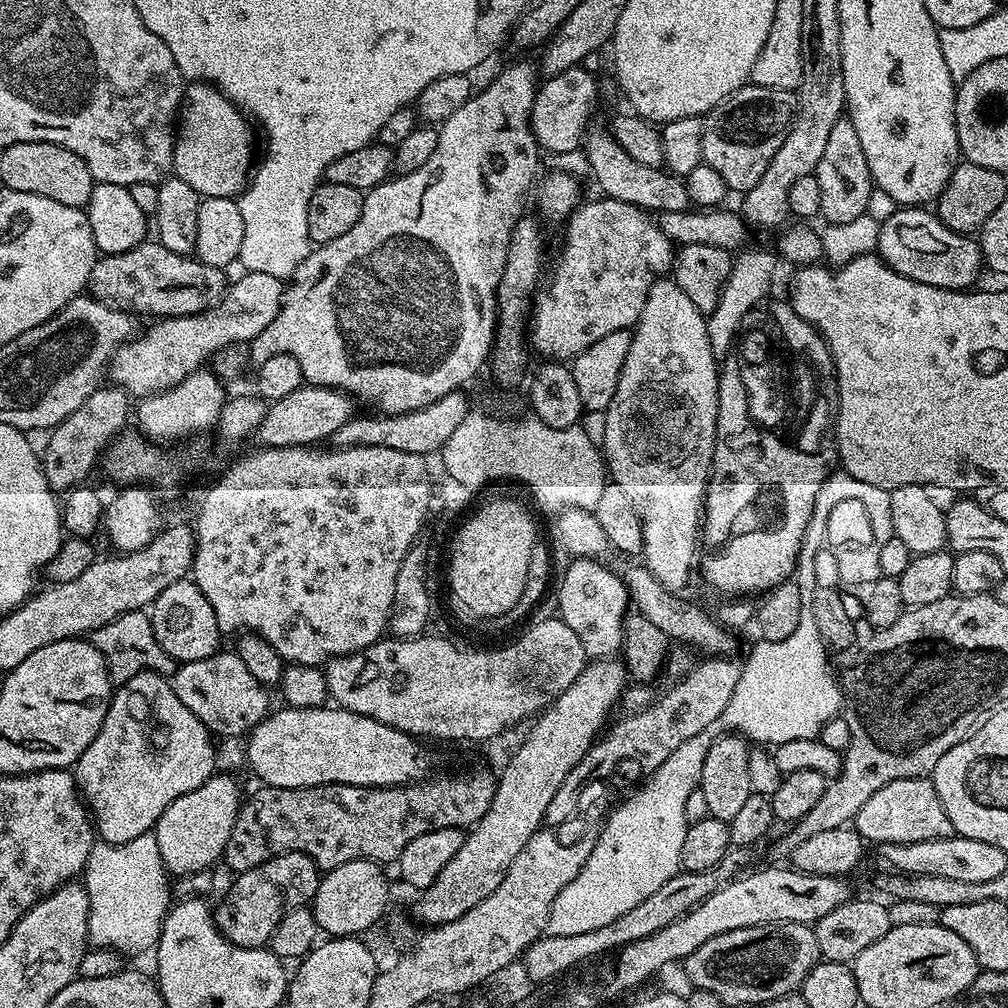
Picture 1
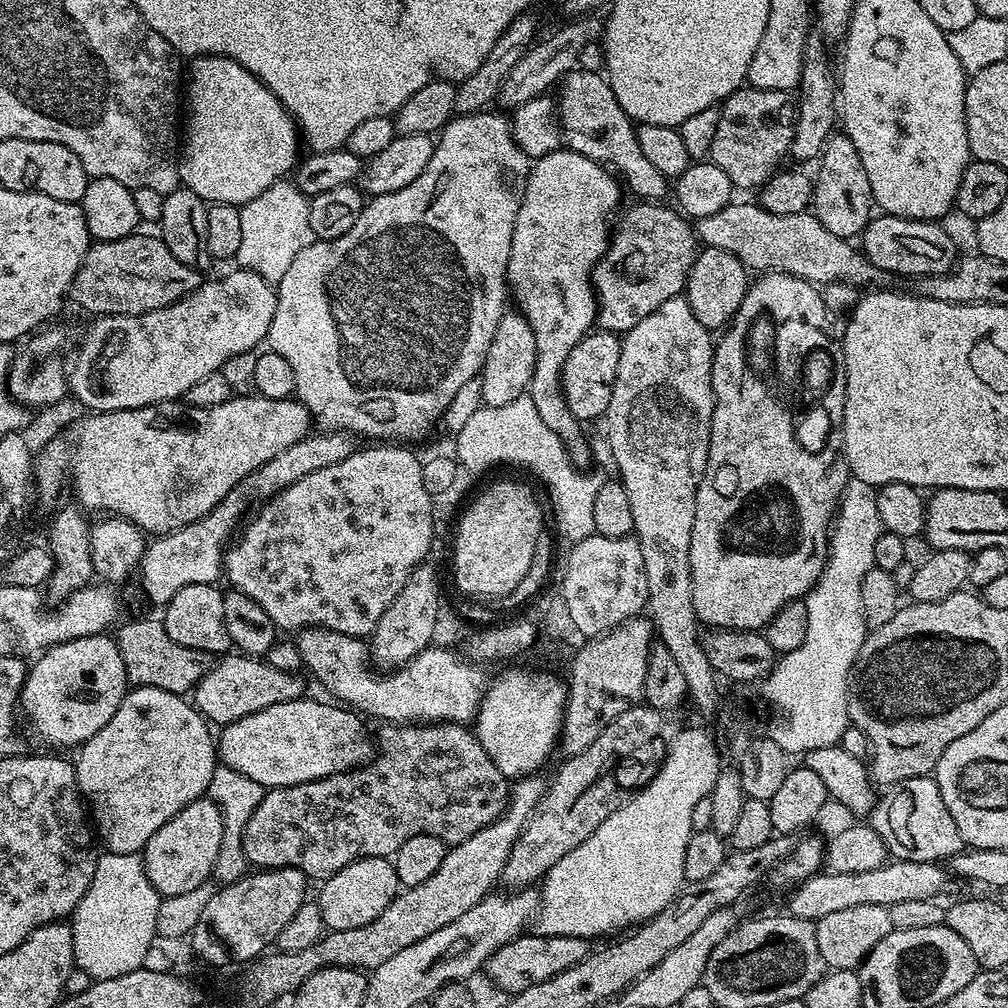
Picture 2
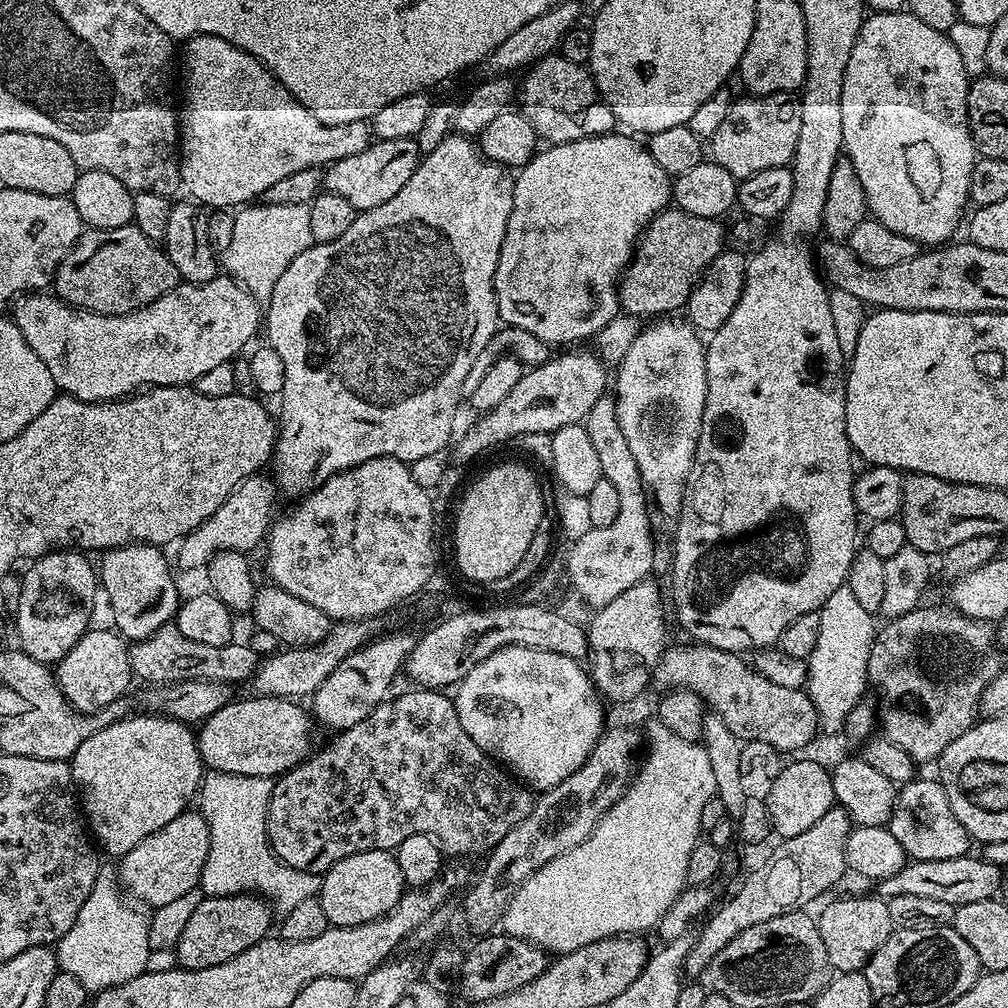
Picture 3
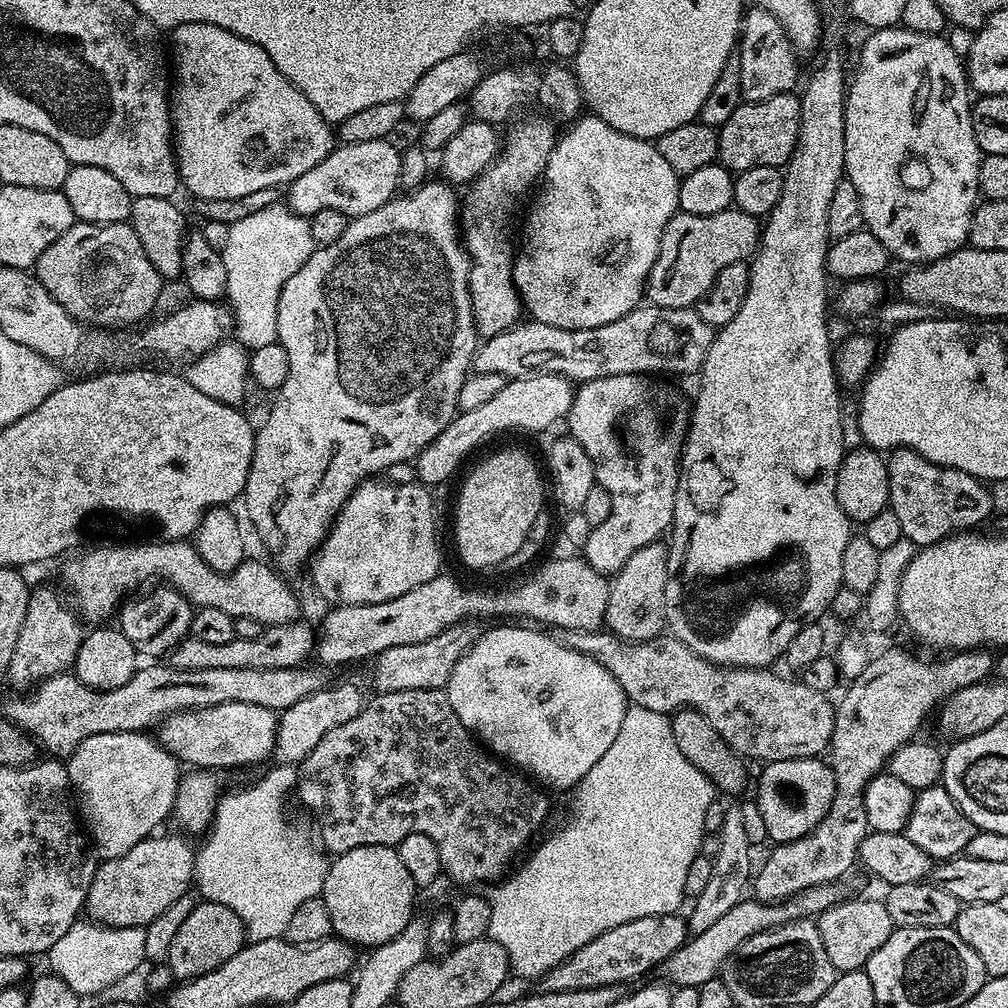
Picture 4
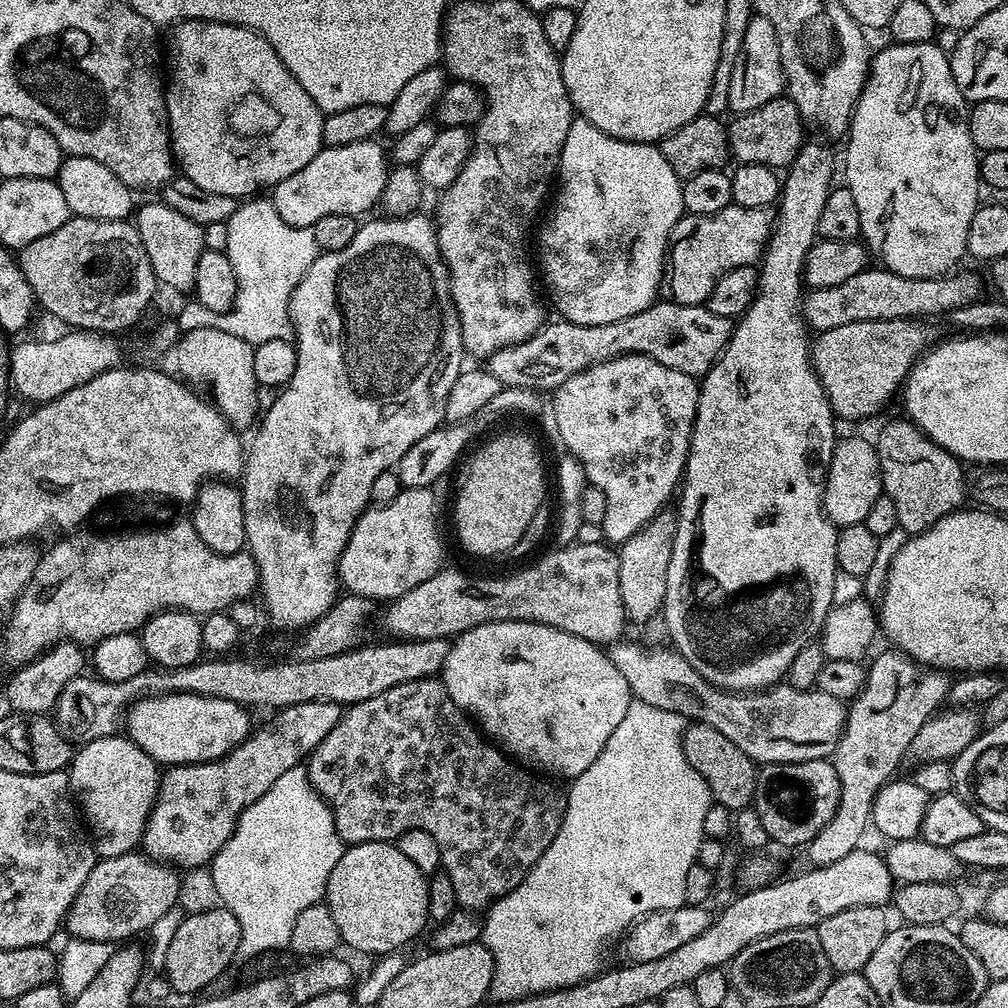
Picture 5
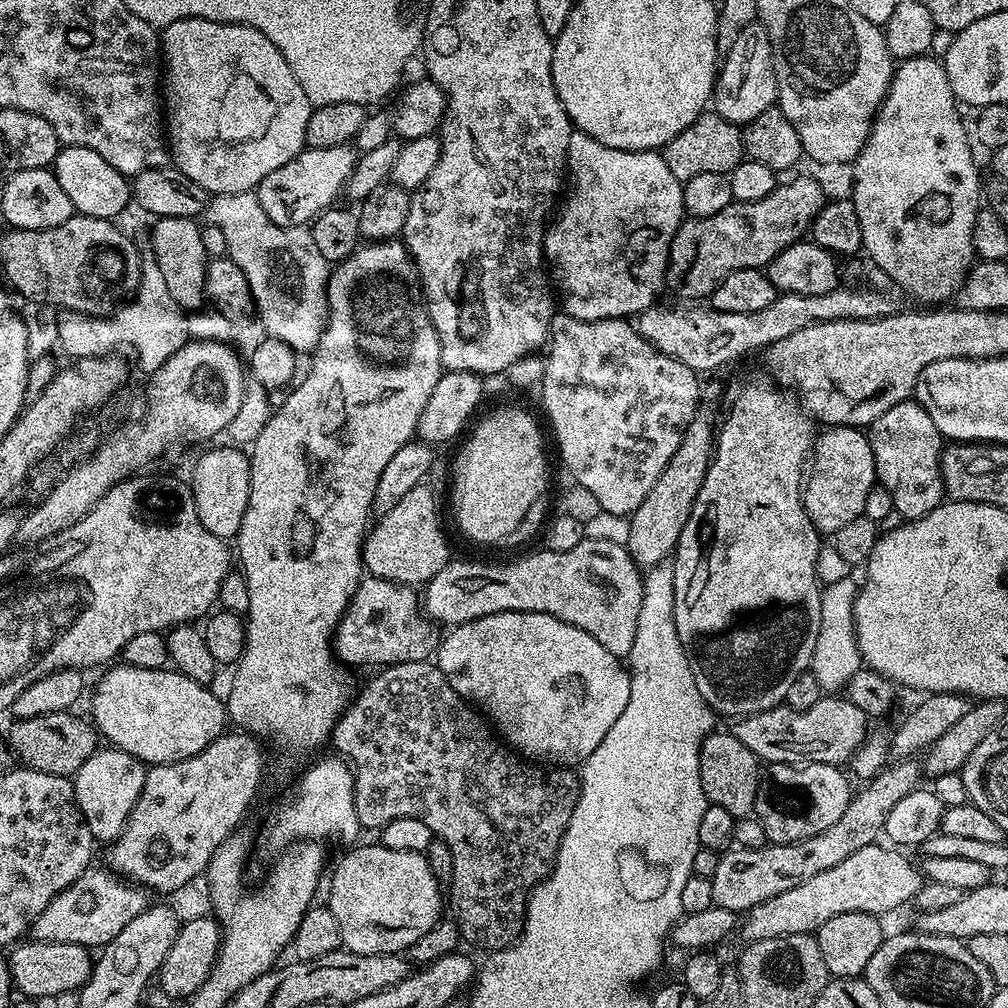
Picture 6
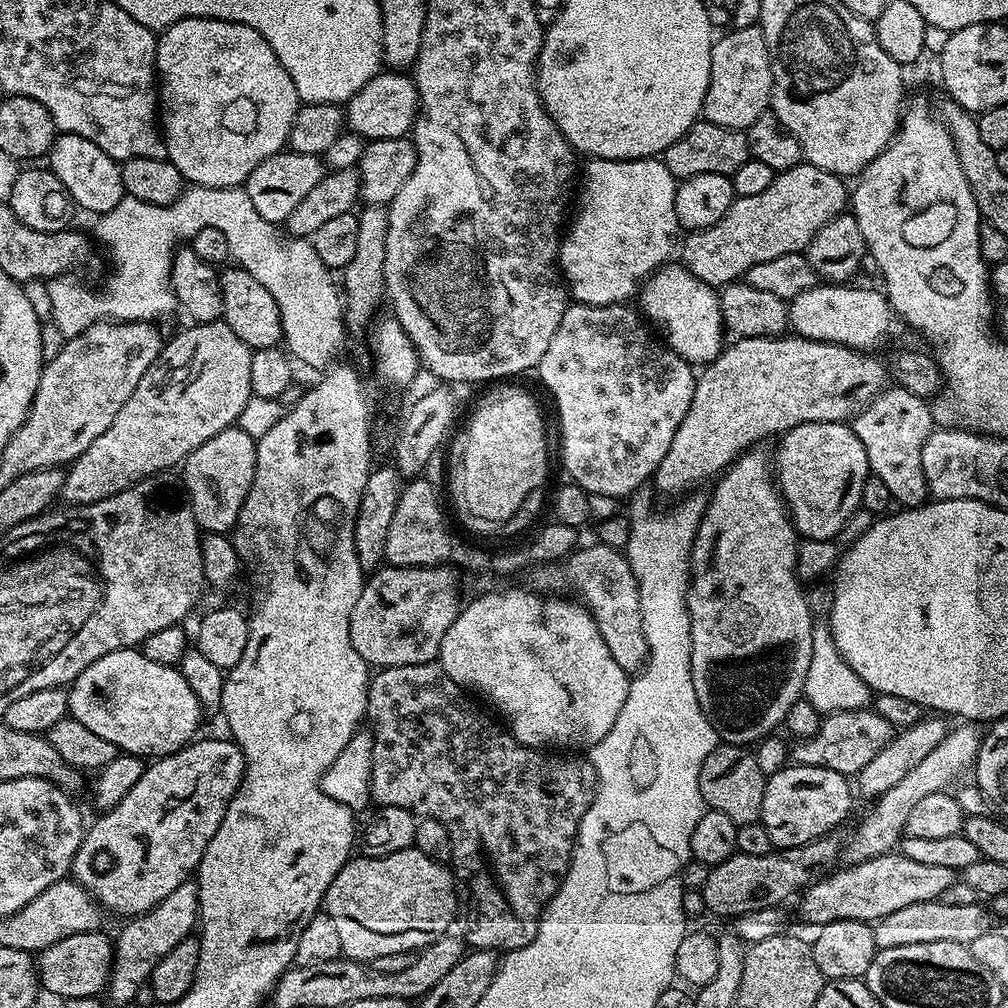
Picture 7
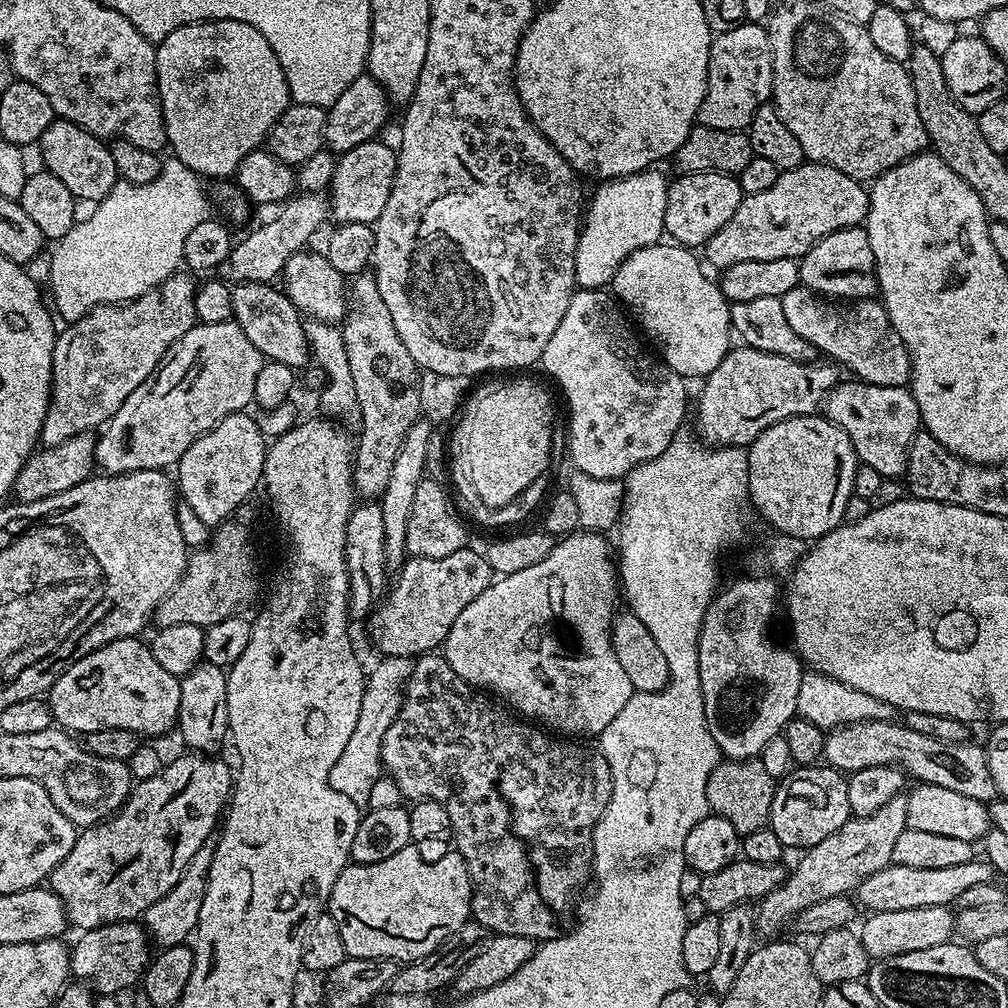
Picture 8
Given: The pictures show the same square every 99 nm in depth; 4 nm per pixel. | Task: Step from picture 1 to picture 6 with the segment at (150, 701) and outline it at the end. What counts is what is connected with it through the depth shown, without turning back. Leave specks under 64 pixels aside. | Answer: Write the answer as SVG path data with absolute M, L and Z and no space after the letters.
M101 747L82 762L72 780L76 804L80 807L86 826L90 826L93 841L111 842L126 826L138 798L142 794L146 765L138 758L123 752L121 748Z

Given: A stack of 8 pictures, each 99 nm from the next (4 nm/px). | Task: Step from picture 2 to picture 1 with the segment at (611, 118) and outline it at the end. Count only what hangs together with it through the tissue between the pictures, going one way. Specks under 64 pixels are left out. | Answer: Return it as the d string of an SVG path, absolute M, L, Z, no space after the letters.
M607 127L595 128L585 135L582 153L588 159L588 168L596 175L596 180L604 191L601 193L607 199L630 202L649 214L689 211L688 191L681 177L669 174L663 167L651 168L642 166L642 162L634 162L634 158L630 158L630 154L626 154L626 150L618 146Z

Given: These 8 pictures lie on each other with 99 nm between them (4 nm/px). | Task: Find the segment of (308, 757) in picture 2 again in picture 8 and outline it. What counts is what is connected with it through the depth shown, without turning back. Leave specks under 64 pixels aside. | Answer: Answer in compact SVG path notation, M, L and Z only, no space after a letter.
M140 638L112 641L65 668L48 689L46 703L53 721L72 734L117 728L134 732L141 738L152 738L148 736L160 736L171 728L173 731L180 705L180 680L174 674L166 674L166 670L154 662L151 647Z

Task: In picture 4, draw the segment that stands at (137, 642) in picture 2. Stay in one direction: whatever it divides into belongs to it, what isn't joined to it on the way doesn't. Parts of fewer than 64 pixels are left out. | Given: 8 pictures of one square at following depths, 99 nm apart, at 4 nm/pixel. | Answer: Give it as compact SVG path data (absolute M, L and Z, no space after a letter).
M297 618L291 624L270 624L260 633L258 638L236 638L230 642L221 642L219 646L215 642L202 642L198 637L189 635L170 653L171 667L178 670L274 670L275 668L298 668L305 663L307 656L313 655L318 639L314 628L303 624L303 619Z

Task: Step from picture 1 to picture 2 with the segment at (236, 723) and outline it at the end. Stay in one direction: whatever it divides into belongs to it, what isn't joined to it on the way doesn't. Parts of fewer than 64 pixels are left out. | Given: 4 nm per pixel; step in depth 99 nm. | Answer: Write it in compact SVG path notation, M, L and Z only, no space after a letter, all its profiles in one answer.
M221 655L194 689L194 707L213 725L233 724L238 718L246 718L246 714L256 714L258 710L266 710L266 706L298 700L305 695L304 684L296 672L276 670L264 658L232 655Z

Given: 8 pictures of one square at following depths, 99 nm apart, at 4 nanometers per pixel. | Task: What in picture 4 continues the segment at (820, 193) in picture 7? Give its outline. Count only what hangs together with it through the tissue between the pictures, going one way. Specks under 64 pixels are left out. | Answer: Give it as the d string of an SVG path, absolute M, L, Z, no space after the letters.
M733 206L718 214L695 216L677 211L664 228L658 258L648 275L647 303L667 308L690 308L714 286L718 270L739 260L747 261L760 247L759 219Z

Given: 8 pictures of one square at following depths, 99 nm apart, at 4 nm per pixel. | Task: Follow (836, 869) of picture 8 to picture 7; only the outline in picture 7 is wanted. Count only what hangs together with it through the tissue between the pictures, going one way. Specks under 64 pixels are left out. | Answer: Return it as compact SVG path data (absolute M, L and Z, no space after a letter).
M960 722L957 725L957 728L955 725L946 734L946 738L942 738L942 742L938 742L938 746L934 746L934 750L930 750L930 754L926 754L926 758L922 758L922 762L918 762L918 766L912 767L902 777L902 782L898 782L898 786L890 786L886 794L875 797L873 804L876 805L868 817L857 826L856 833L843 845L842 856L848 864L878 858L893 851L904 836L906 817L909 816L910 810L914 810L914 802L927 798L929 794L945 791L949 787L948 783L963 768L971 769L975 765L982 739L981 729L976 729L979 727L972 722Z

